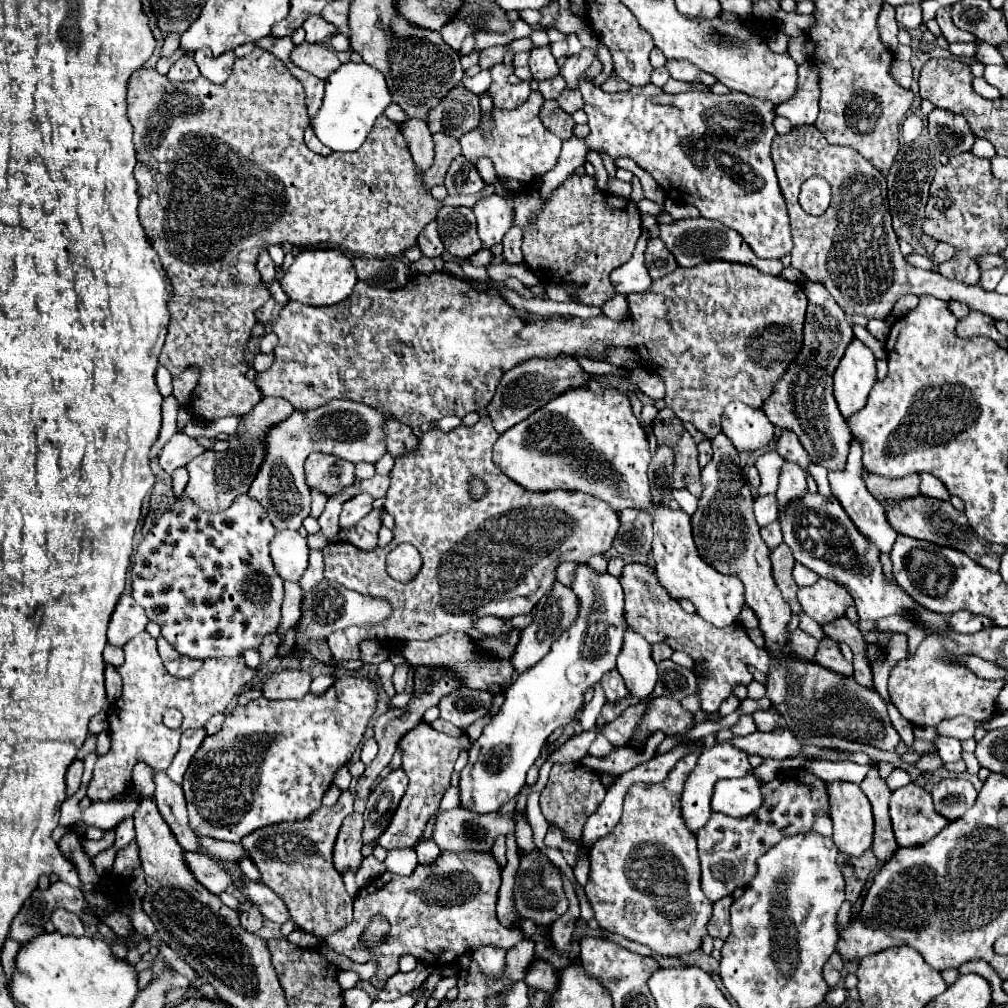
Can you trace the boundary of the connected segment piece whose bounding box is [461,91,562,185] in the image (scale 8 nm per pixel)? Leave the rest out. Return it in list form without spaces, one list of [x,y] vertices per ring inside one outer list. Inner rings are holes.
[[[533,91],[529,95],[529,99],[513,111],[501,111],[501,109],[493,107],[493,119],[495,119],[493,131],[487,137],[483,137],[479,131],[467,133],[461,139],[463,155],[469,161],[475,161],[475,159],[487,155],[495,163],[497,175],[501,179],[515,179],[523,185],[531,185],[535,177],[539,177],[555,167],[562,148],[562,140],[548,131],[539,119],[541,105],[543,105],[541,93]]]

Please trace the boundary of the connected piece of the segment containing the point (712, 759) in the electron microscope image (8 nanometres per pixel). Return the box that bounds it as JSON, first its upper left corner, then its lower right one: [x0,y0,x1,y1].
[681,741,751,833]

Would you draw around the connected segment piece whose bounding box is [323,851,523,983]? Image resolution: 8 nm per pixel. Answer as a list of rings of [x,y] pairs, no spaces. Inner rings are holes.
[[[441,853],[435,865],[417,865],[413,875],[399,877],[383,873],[367,887],[359,889],[353,901],[353,923],[341,931],[323,939],[323,943],[341,955],[347,955],[355,963],[365,963],[371,957],[379,961],[379,973],[373,975],[373,983],[389,979],[399,971],[399,957],[411,953],[433,969],[451,965],[465,951],[475,951],[483,945],[497,945],[503,949],[513,947],[523,939],[523,933],[515,927],[501,927],[495,915],[497,891],[501,883],[501,869],[491,853]],[[375,913],[383,913],[391,923],[391,933],[373,951],[361,945],[363,929]]]

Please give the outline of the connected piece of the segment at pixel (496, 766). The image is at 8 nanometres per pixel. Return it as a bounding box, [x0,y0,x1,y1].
[459,563,627,813]

